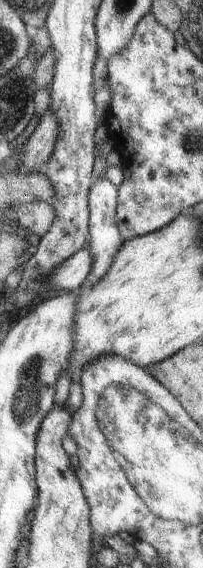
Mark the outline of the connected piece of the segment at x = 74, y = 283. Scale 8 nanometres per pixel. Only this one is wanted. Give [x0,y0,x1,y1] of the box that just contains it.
[49,248,93,291]

